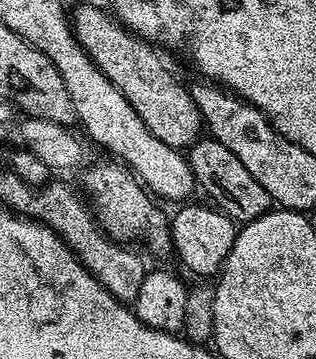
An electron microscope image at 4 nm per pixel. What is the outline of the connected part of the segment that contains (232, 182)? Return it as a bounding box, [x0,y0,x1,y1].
[187,136,273,224]

